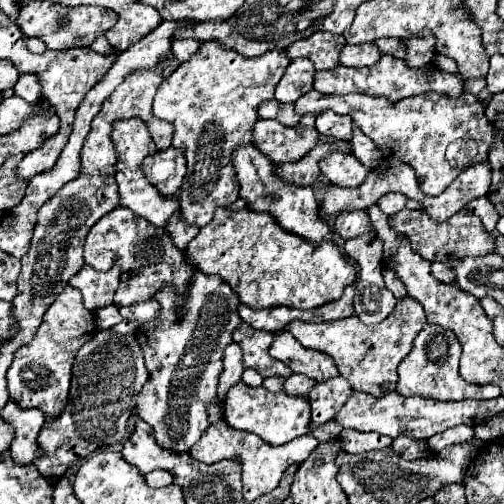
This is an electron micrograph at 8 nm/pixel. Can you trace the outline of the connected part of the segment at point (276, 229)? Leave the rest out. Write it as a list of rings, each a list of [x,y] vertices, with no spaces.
[[[216,209],[214,219],[186,247],[186,261],[206,275],[220,275],[240,301],[252,309],[274,305],[314,309],[336,301],[356,281],[356,267],[348,263],[334,241],[314,247],[284,231],[270,215],[250,209]]]

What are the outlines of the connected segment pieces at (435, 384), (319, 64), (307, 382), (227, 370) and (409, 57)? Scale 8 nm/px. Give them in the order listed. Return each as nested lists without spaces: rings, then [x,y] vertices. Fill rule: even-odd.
[[[426,323],[424,329],[414,339],[414,347],[408,357],[398,367],[398,393],[408,396],[440,399],[440,401],[462,401],[462,399],[492,399],[500,397],[498,385],[470,385],[458,373],[460,361],[460,341],[452,331],[446,331],[438,325]]]
[[[312,33],[308,39],[292,43],[286,53],[290,59],[308,57],[316,69],[334,69],[340,65],[338,55],[344,49],[346,39],[332,33]]]
[[[292,373],[286,381],[284,381],[284,391],[288,395],[294,395],[294,397],[308,397],[310,389],[314,387],[314,379],[310,377],[302,377],[298,373]]]
[[[232,342],[224,350],[223,357],[224,367],[222,381],[218,383],[218,393],[226,395],[228,389],[232,385],[236,385],[240,381],[240,377],[242,377],[242,371],[244,371],[244,367],[242,367],[242,349],[237,343]]]
[[[422,33],[422,37],[410,37],[410,41],[402,41],[406,47],[406,65],[410,67],[426,67],[434,63],[434,35],[432,33]]]

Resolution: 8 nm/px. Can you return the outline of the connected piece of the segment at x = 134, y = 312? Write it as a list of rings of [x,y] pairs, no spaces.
[[[148,299],[148,301],[142,301],[142,303],[134,303],[134,305],[128,305],[128,307],[120,307],[120,315],[124,319],[132,319],[132,321],[138,321],[138,323],[146,323],[146,321],[152,321],[154,317],[158,317],[158,301],[154,299]]]

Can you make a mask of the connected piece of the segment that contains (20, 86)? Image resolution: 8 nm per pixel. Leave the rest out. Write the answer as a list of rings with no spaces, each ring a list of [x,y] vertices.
[[[26,73],[26,75],[20,75],[20,79],[18,79],[16,87],[14,87],[14,93],[16,93],[18,97],[26,99],[28,103],[34,103],[34,101],[38,101],[38,97],[40,97],[40,89],[42,89],[42,87],[38,87],[38,77]]]

